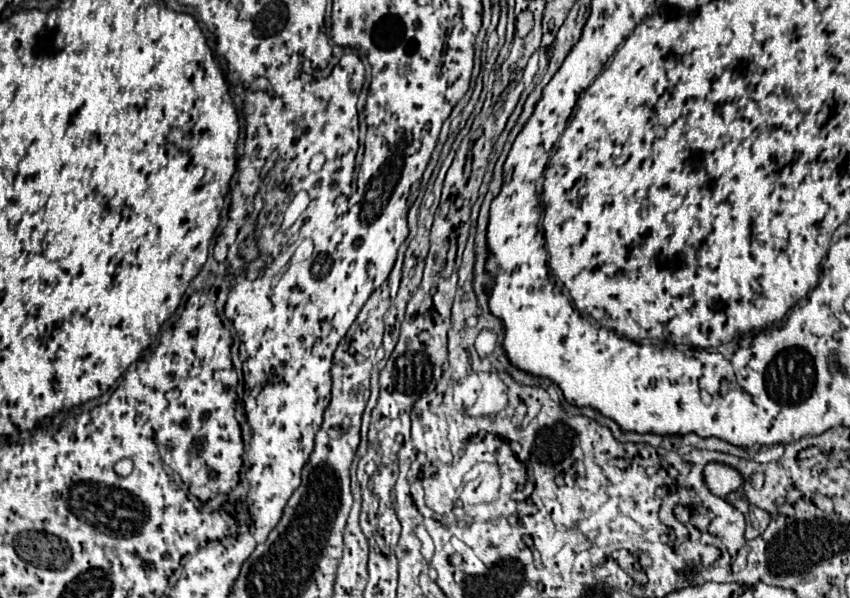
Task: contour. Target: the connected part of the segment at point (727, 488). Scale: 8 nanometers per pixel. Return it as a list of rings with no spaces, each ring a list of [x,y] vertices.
[[[710,462],[704,468],[704,482],[708,484],[708,490],[714,496],[724,498],[726,494],[738,490],[744,484],[744,478],[742,478],[742,474],[736,468],[728,466],[728,464]]]

